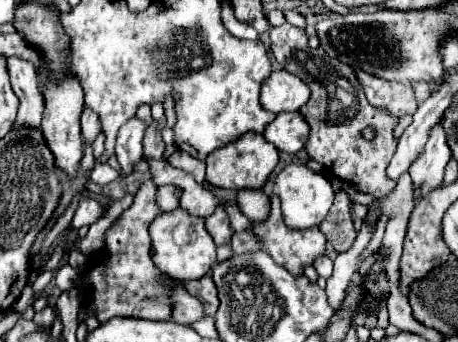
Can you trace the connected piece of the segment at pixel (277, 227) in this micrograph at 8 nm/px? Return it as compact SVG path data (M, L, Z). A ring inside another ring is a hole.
M272 196L272 210L270 216L262 222L262 224L252 224L252 230L244 230L244 232L236 232L232 238L232 250L238 256L244 254L254 254L254 252L266 252L268 256L272 256L272 260L286 268L292 276L296 274L304 274L304 268L314 264L316 258L326 254L326 236L318 230L318 226L310 228L310 230L290 230L284 222L282 222L282 212L280 212L280 202L278 198Z

